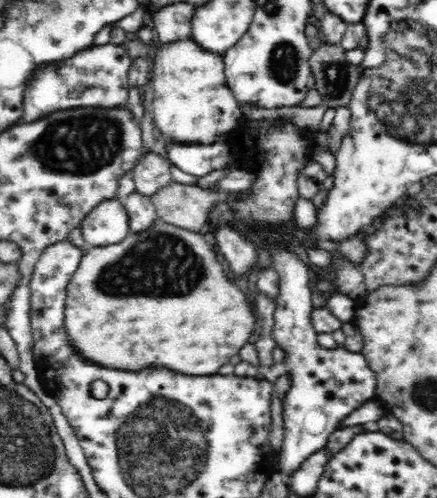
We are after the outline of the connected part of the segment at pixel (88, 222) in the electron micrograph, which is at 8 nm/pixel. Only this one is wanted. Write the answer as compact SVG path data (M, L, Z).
M116 198L105 200L93 208L84 217L80 227L84 250L118 244L131 232L127 210L122 201Z

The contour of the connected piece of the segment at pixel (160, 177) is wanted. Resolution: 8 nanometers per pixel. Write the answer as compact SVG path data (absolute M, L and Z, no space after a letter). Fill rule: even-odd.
M153 149L142 157L130 171L130 175L134 179L136 191L151 197L162 187L172 183L171 163L163 158L159 149Z

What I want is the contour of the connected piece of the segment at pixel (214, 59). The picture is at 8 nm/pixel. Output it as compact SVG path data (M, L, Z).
M188 37L157 45L151 60L152 123L162 139L181 144L214 144L244 123L239 102L226 84L223 55L204 51Z

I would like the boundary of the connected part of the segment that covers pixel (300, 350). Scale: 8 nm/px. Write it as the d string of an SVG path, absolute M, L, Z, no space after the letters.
M270 244L270 261L272 268L278 273L279 284L278 296L276 296L276 308L273 314L274 326L272 326L272 339L274 343L284 352L285 374L290 380L286 395L282 398L283 404L283 436L282 448L279 452L278 467L280 473L289 476L290 472L295 472L300 468L300 464L315 452L326 447L326 443L331 434L338 430L338 426L345 422L345 418L360 407L364 402L376 398L377 376L371 370L366 357L356 352L348 351L345 347L328 349L318 343L318 332L311 324L311 312L313 310L312 292L310 292L310 278L308 277L308 266L298 256L279 246Z

